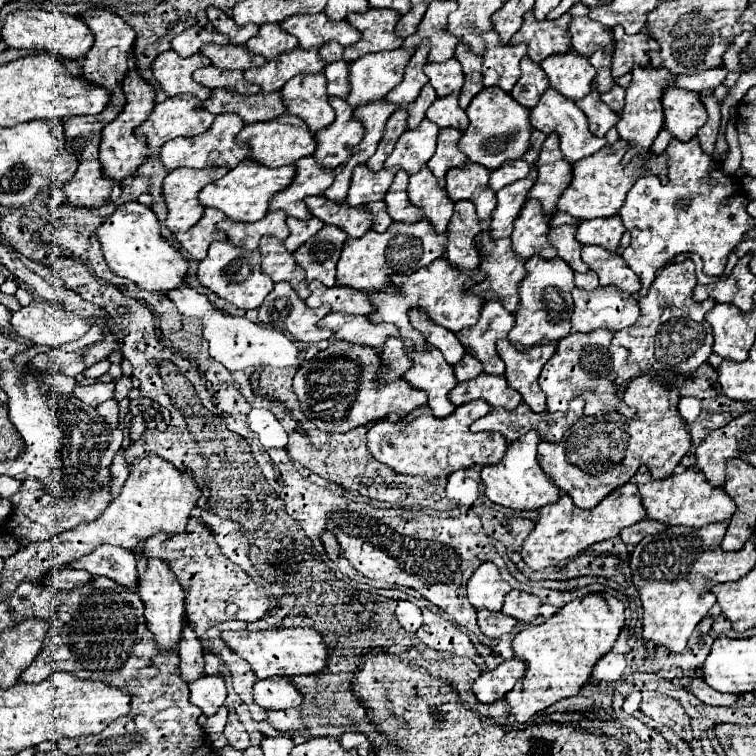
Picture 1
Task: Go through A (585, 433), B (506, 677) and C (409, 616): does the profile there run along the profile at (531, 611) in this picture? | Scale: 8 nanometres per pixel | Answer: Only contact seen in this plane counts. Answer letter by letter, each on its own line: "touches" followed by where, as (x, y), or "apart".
A: apart
B: apart
C: apart

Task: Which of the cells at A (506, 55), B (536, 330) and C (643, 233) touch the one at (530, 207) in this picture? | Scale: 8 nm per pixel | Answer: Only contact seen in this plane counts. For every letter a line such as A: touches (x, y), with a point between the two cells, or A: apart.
A: apart
B: touches (541, 257)
C: apart

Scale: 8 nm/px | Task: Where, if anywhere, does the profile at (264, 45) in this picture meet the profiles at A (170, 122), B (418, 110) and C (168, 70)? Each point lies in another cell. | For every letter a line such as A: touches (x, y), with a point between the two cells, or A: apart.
A: apart
B: apart
C: apart

